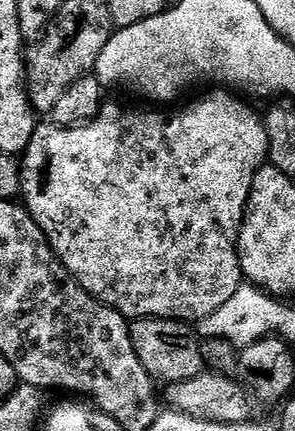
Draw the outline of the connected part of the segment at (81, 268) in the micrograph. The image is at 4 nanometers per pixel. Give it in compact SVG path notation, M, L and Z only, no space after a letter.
M228 90L216 91L220 92L208 92L205 96L198 97L193 104L188 104L185 108L176 108L173 112L151 112L148 108L123 108L120 104L105 103L96 117L89 120L88 123L78 124L74 128L62 128L60 125L51 122L45 122L45 124L40 122L37 123L30 142L23 150L22 159L20 160L20 196L22 197L22 203L28 209L28 213L34 218L34 222L38 222L42 234L48 239L48 245L52 247L53 254L59 258L61 266L80 283L82 290L86 290L98 302L110 306L129 321L179 320L181 322L197 322L208 315L214 314L220 306L230 299L231 295L234 294L234 290L238 290L241 286L242 273L240 271L240 259L236 253L236 237L240 235L240 223L244 220L244 209L248 205L248 195L252 192L252 179L256 176L256 169L265 167L268 159L268 139L266 138L266 130L264 129L261 113L256 113L247 104L247 102L249 103L247 99L241 98L239 95L233 94Z

